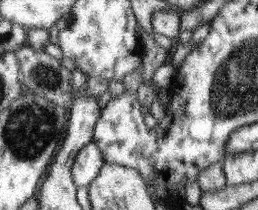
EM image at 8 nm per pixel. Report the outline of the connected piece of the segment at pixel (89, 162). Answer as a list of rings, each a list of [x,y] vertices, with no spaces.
[[[91,141],[87,144],[75,158],[73,164],[73,177],[79,187],[89,187],[93,180],[100,174],[101,168],[107,161],[99,146]]]

